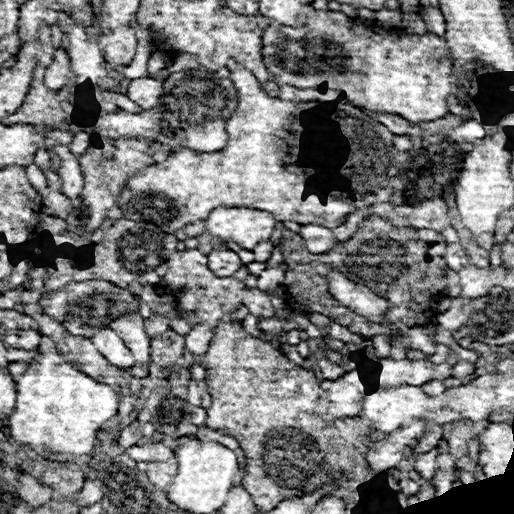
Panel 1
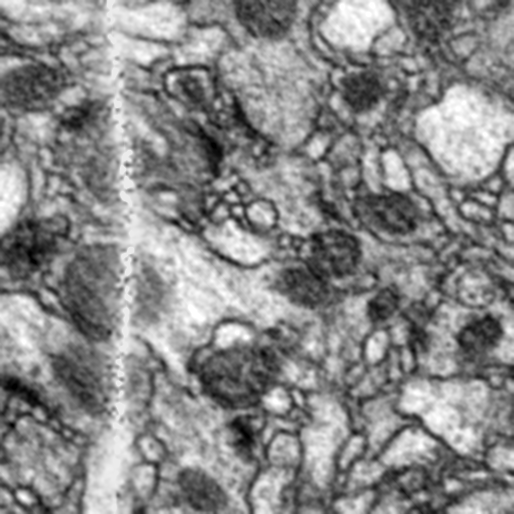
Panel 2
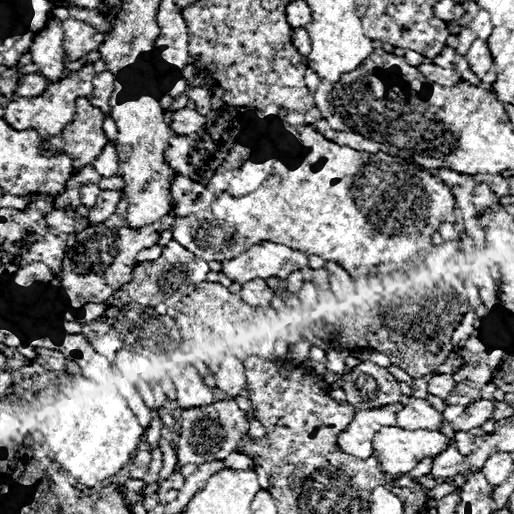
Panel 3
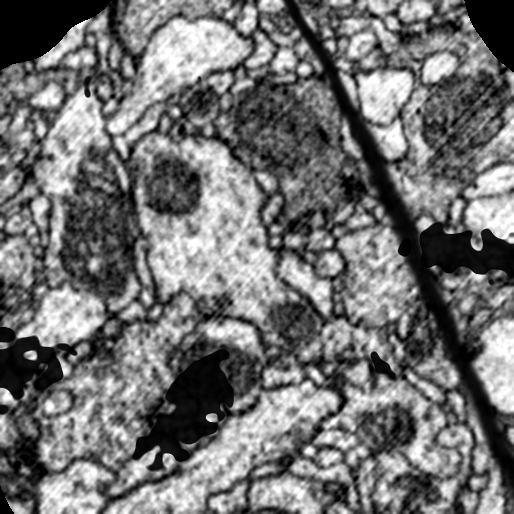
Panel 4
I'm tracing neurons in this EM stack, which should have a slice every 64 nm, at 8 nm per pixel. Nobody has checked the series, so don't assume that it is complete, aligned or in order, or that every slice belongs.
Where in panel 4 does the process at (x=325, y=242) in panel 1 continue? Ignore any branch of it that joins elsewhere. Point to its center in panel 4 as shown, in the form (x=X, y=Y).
(x=272, y=209)

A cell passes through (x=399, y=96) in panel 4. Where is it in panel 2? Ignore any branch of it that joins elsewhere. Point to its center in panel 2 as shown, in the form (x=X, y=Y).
(x=163, y=20)

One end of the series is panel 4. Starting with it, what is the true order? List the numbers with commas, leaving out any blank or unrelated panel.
4, 3, 2, 1

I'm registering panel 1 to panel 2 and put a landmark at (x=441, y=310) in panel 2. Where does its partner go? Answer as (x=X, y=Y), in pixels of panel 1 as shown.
(x=22, y=234)

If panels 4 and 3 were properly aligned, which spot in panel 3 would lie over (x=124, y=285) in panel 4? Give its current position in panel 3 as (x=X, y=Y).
(x=339, y=113)

